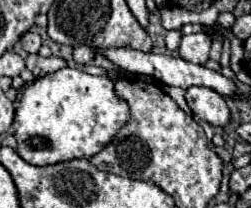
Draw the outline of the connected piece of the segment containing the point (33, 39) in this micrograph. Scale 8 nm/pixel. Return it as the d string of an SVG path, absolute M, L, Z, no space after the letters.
M29 31L29 33L25 33L23 37L21 37L21 45L23 45L23 49L27 51L27 53L37 53L39 51L39 47L41 47L41 35L39 33L35 33L35 31Z

